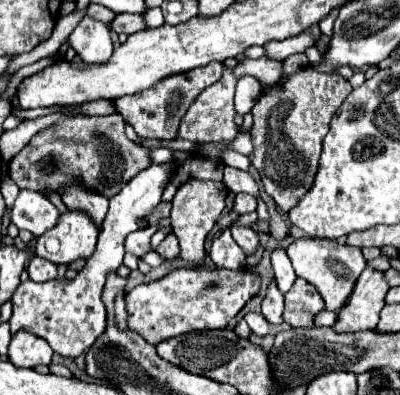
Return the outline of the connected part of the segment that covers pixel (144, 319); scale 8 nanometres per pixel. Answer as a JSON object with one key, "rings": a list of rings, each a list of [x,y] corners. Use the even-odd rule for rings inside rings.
{"rings":[[[181,268],[165,276],[163,280],[141,284],[125,294],[129,328],[141,334],[149,344],[159,344],[173,336],[181,336],[193,330],[225,328],[231,318],[255,296],[261,288],[257,276],[247,270],[233,272],[227,268]],[[213,284],[215,288],[207,290]]]}

